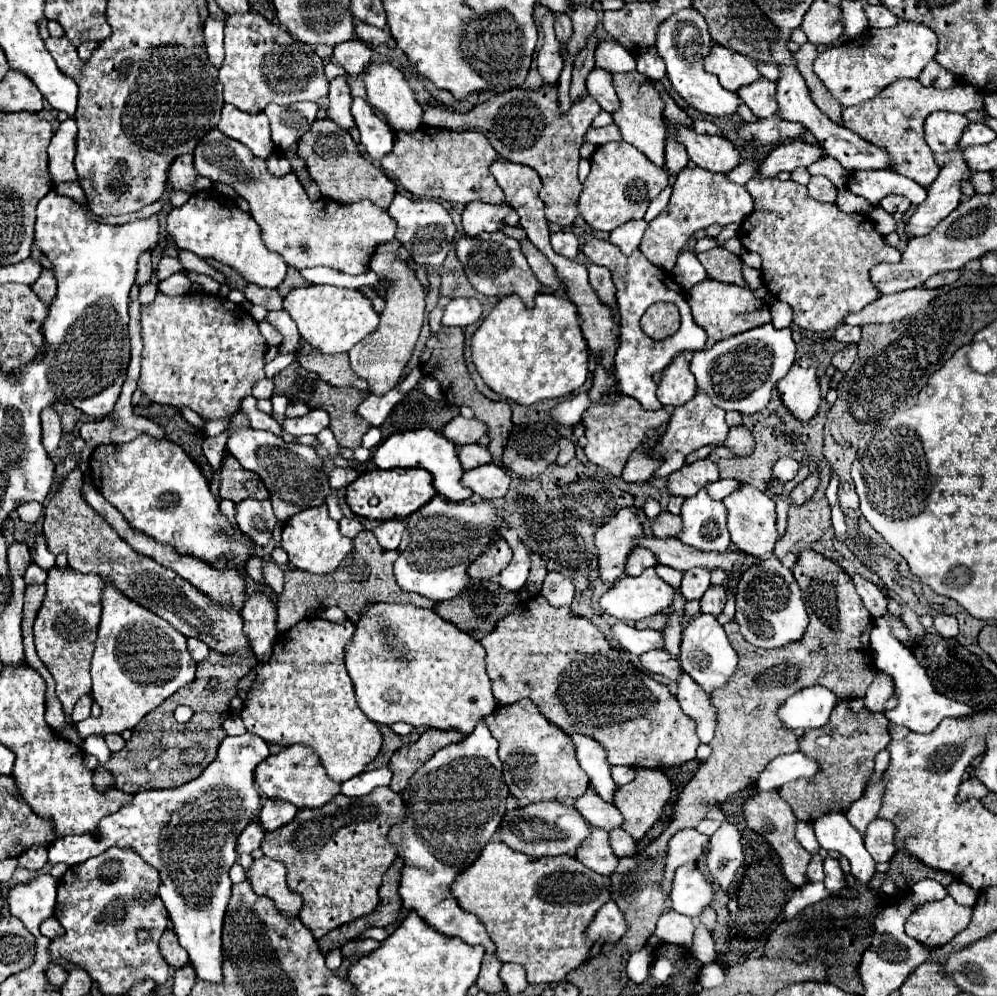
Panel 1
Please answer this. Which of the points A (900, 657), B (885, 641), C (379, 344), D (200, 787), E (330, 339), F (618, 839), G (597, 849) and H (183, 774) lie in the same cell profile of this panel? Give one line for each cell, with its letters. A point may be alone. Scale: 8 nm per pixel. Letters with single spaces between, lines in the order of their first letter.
A B
C
D
E
F
G
H

